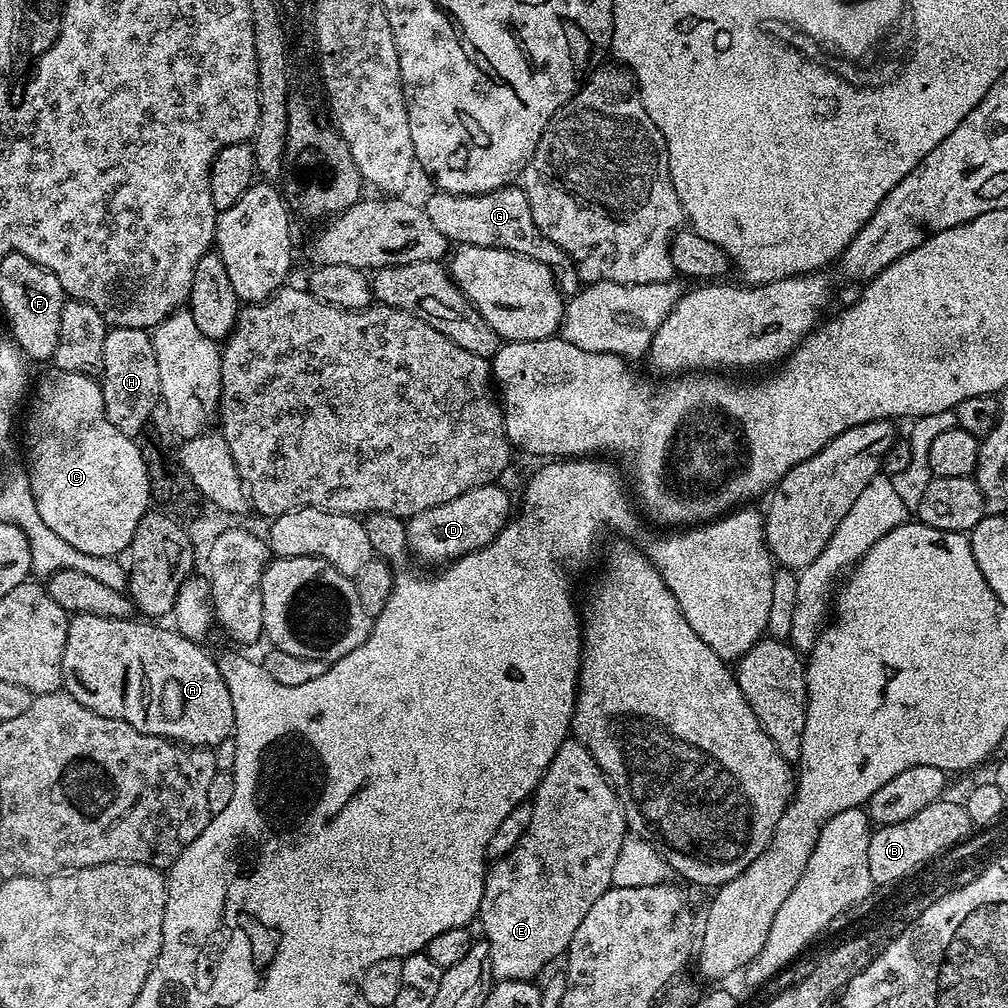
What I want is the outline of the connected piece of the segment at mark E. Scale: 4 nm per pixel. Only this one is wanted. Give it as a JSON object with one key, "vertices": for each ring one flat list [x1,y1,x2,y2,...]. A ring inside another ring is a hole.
{"vertices":[[574,738,558,746,554,762,544,771,531,801,532,817,526,834,501,860,487,869,482,880,482,902,478,924,484,927,483,939,490,946,492,975,496,980,531,980,547,966,567,953,574,930,586,918,590,906,612,887,614,862,622,850,626,835,624,811,612,784,594,762,590,750]]}

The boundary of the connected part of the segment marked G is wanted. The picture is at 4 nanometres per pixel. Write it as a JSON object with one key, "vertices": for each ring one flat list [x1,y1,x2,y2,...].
{"vertices":[[509,186,476,195,456,195,439,190,433,193,426,203,428,217,453,245,496,247,528,256,550,268,563,297,571,298,579,294,582,281,576,263,568,257,566,250,554,246,554,242,540,233,534,222,534,214,530,214,530,202,523,187]]}

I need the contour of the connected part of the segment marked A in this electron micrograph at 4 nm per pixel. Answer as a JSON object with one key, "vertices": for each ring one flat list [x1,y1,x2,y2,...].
{"vertices":[[98,614,73,615,68,621,66,654,62,654,63,691,82,702,82,706,94,710,94,714,118,718,142,734,191,744,194,748,221,744,233,735,236,723,234,702,230,702,230,690,226,690,215,659,208,657,201,645,188,640,175,627,159,628,156,624,159,623,144,618,115,620,100,618]]}

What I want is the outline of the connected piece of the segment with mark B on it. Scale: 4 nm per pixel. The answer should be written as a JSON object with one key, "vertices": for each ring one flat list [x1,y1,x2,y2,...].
{"vertices":[[941,798,930,802,926,810,918,810,914,818,906,818,906,822,879,825,873,831,868,847,870,858,870,878,873,885,896,884,907,881,909,868,915,867,919,860,927,859,932,852,947,847,952,840,963,843,973,835,974,826,970,822,970,814,966,814,963,803,959,799]]}

